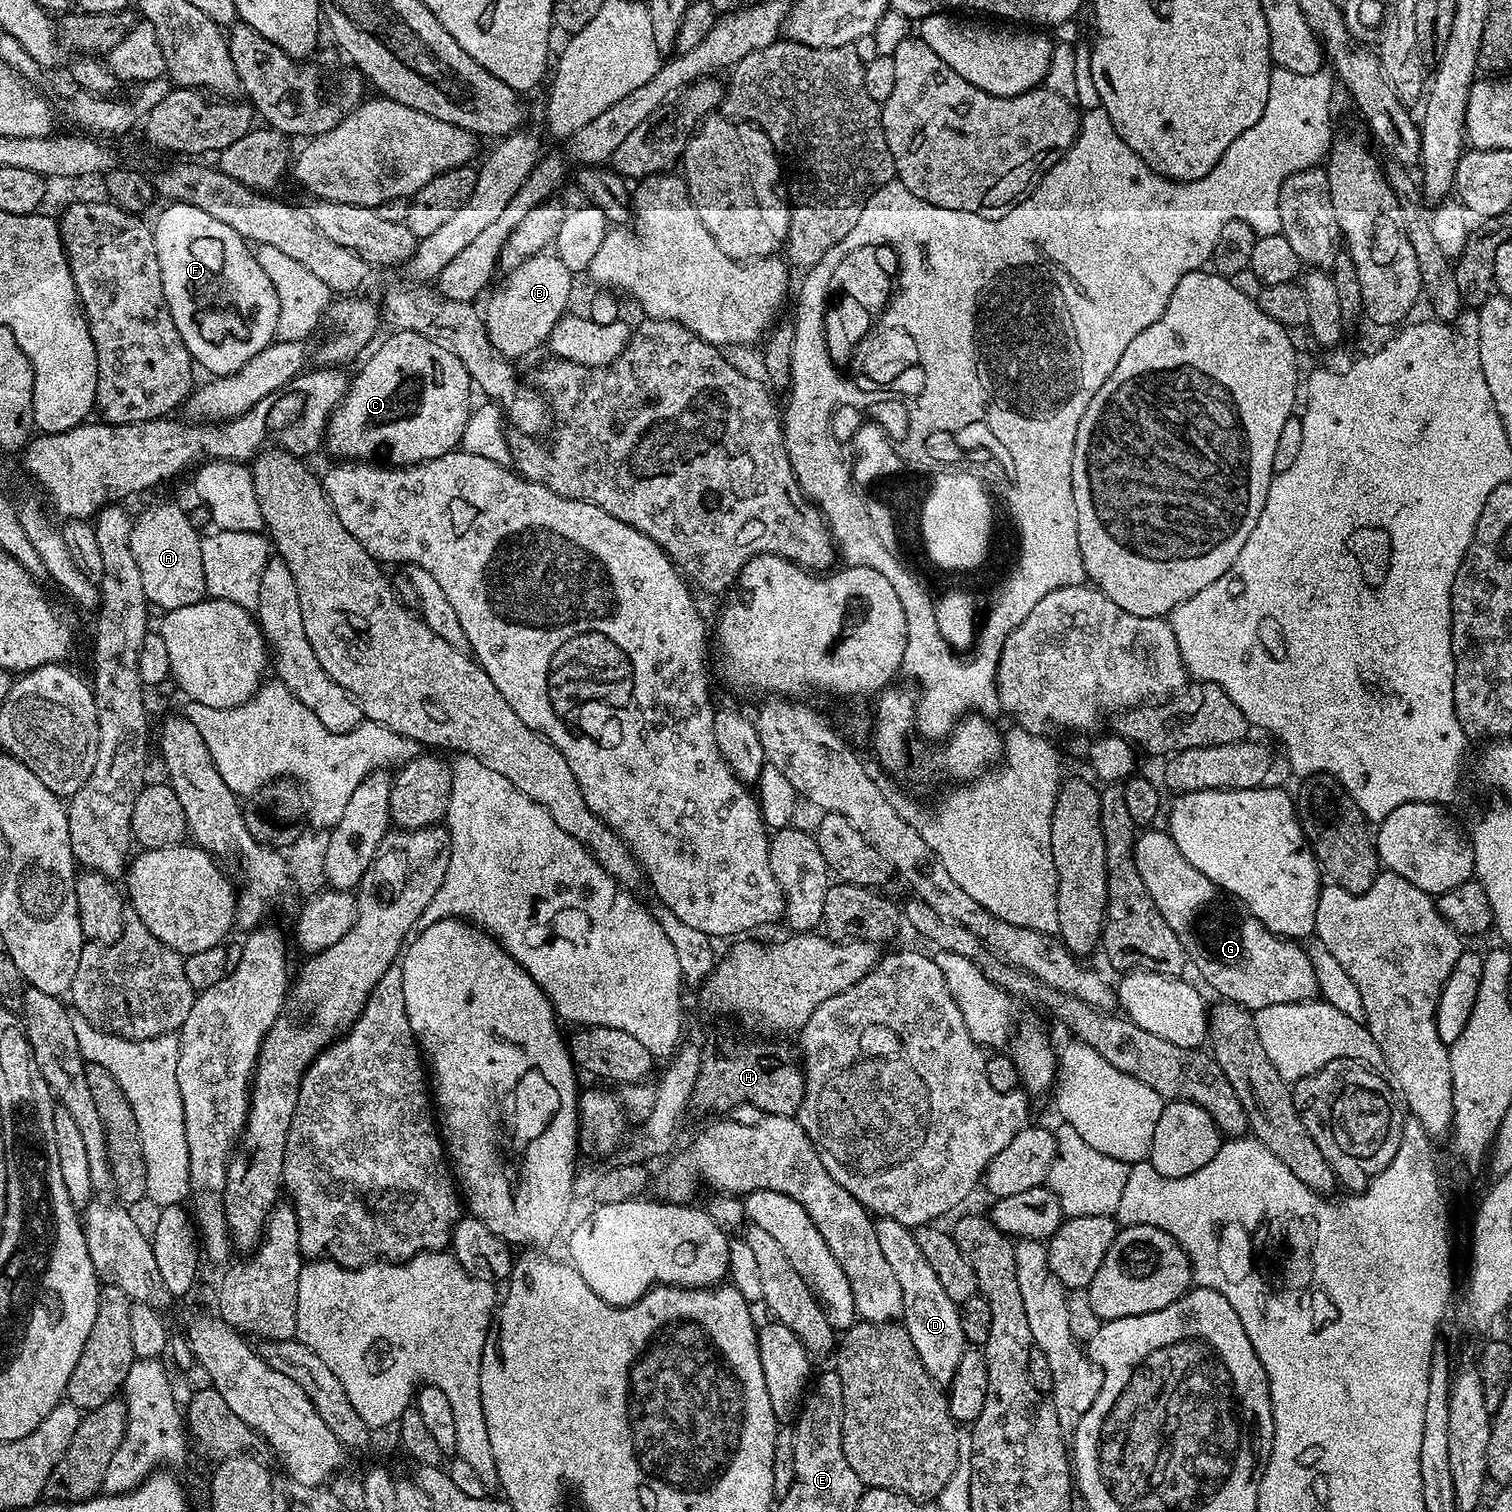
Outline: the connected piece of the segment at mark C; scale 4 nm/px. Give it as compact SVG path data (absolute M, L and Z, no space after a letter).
M393 331L389 340L384 340L380 344L380 349L365 362L360 368L360 373L355 377L351 377L348 385L348 392L344 396L344 400L332 411L332 416L328 420L328 428L324 431L326 441L326 449L332 456L340 456L344 462L368 462L372 456L385 456L387 463L392 466L415 466L418 464L427 464L428 461L436 459L437 456L443 456L445 451L453 447L454 442L459 442L462 434L466 430L466 422L474 411L474 403L472 404L472 392L474 393L474 385L472 379L468 377L466 366L462 366L462 362L452 353L451 347L445 346L443 343L428 339L427 336L420 336L417 332L398 332Z

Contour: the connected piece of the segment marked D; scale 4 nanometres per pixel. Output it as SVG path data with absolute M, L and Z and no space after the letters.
M883 1218L877 1219L875 1225L878 1246L882 1246L882 1254L886 1262L890 1262L890 1270L894 1270L898 1286L902 1286L902 1327L910 1334L910 1342L922 1366L926 1366L926 1374L930 1374L937 1384L947 1386L951 1384L958 1362L962 1362L962 1354L966 1351L960 1309L946 1294L934 1266L930 1266L922 1254L913 1229Z

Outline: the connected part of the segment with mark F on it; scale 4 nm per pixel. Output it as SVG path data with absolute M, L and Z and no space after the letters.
M172 202L169 205L169 208L161 210L160 217L157 218L156 224L154 223L152 241L154 242L154 254L158 260L158 270L162 276L162 294L166 298L166 306L170 310L170 318L174 318L174 326L178 330L178 334L182 338L186 350L191 354L193 361L199 367L201 364L206 371L212 372L208 374L211 374L213 377L230 376L242 370L267 344L273 343L276 336L276 327L278 326L278 310L280 309L276 285L273 277L271 275L268 277L267 270L256 261L255 254L251 252L253 249L245 241L241 240L239 236L235 235L232 229L226 227L210 214L206 214L202 209L193 204Z

